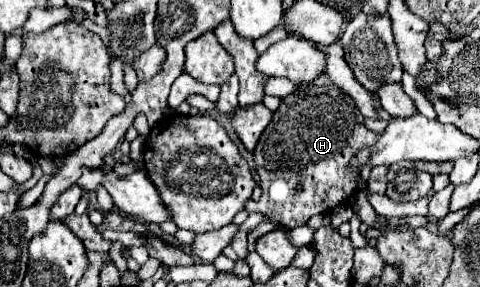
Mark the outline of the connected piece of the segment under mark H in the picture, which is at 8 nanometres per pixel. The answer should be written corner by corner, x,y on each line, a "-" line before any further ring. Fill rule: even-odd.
313,83
297,87
291,95
281,99
279,109
273,113
271,123
261,133
259,143
253,151
255,171
261,179
263,195
259,201
247,201
245,211
247,213
257,211
257,213
265,215
269,221
293,229
293,227
305,225
313,215
331,213
337,205
347,205
353,199
353,195
357,193
355,177
351,177
351,157
355,157
355,153
359,149
371,147
377,139
379,139
379,133
369,131
365,127
363,115
359,113
355,101
347,93
343,93
339,87
313,85
-
273,175
275,177
279,175
287,183
287,187
289,187
287,197
277,197
277,191
273,191

